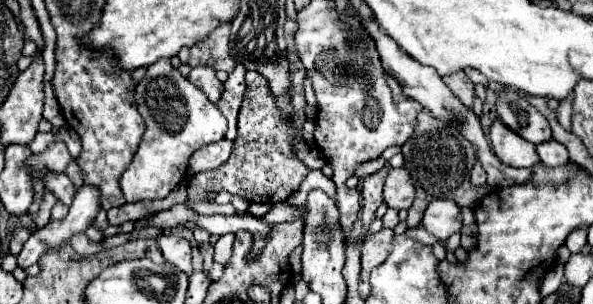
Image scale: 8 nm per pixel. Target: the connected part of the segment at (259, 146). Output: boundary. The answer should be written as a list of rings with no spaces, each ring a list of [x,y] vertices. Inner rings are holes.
[[[246,71],[246,97],[238,115],[238,135],[230,159],[218,169],[198,173],[188,185],[188,199],[198,203],[206,201],[208,193],[230,191],[252,203],[280,203],[286,201],[306,179],[308,169],[302,167],[300,159],[292,155],[292,147],[286,145],[286,117],[274,101],[270,85],[264,75]]]

